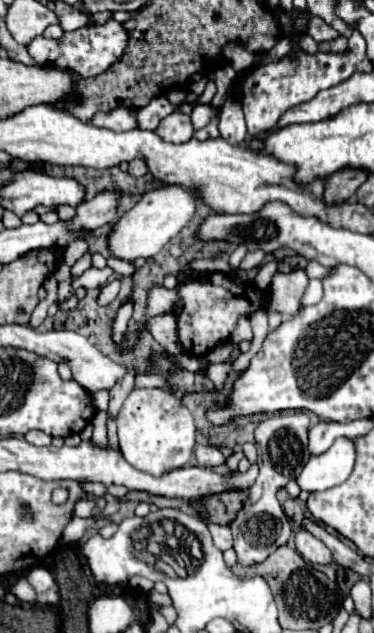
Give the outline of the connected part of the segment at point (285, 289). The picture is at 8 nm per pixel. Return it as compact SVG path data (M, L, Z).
M294 269L292 273L276 273L270 283L268 311L278 311L284 317L296 315L306 285L308 277L302 269Z

